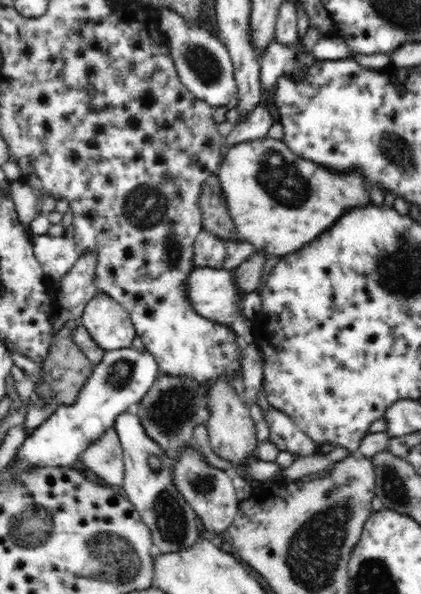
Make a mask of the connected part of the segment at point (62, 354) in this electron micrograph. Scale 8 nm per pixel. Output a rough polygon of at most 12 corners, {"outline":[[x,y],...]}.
{"outline":[[62,328],[43,379],[62,405],[76,402],[96,366]]}

